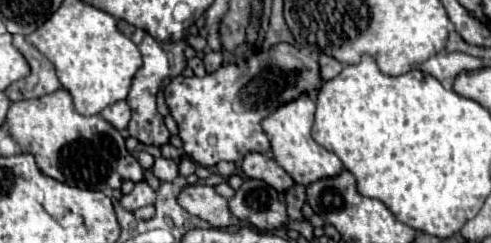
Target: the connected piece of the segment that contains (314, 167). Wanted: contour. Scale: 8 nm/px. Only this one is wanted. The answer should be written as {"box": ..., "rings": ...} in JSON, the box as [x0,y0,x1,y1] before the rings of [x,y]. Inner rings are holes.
{"box":[262,93,342,185],"rings":[[[308,93],[300,95],[300,99],[294,99],[292,103],[284,103],[284,107],[278,107],[276,111],[272,111],[272,115],[262,119],[262,129],[270,139],[272,159],[294,179],[294,183],[300,185],[310,185],[318,179],[334,177],[342,171],[342,161],[334,153],[326,151],[322,145],[318,145],[310,135],[314,111],[316,111],[314,99]]]}

